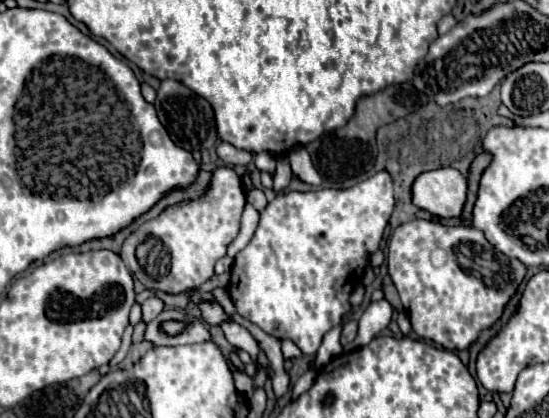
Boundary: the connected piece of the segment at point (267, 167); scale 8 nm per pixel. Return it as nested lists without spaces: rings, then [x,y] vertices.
[[[261,151],[255,155],[255,165],[259,171],[269,171],[275,173],[275,157],[269,151]]]

